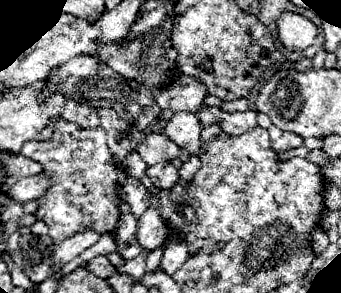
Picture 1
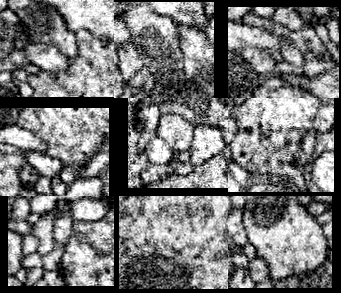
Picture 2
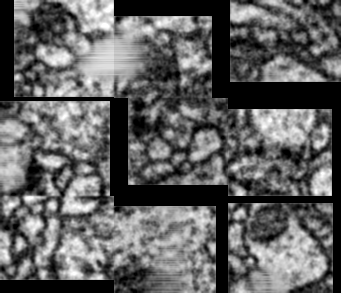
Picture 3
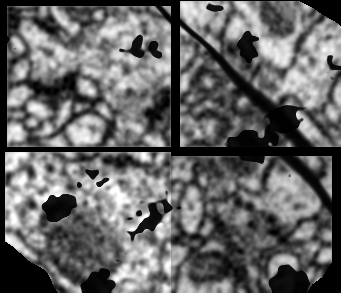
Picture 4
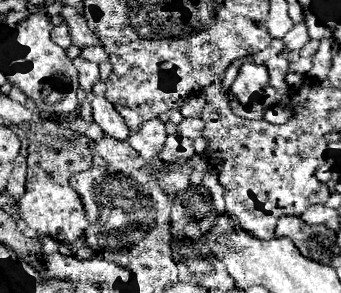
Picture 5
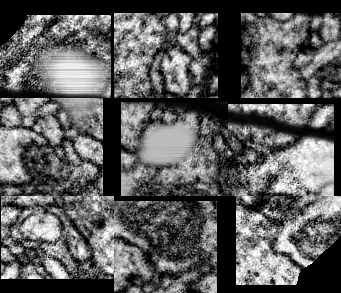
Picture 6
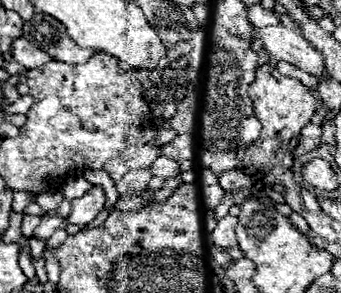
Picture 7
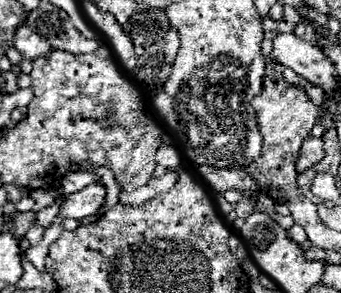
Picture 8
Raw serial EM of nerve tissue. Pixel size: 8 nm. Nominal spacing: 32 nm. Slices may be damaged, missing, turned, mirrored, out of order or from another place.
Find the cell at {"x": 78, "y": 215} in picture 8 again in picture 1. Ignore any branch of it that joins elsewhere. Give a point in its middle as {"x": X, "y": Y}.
{"x": 152, "y": 230}

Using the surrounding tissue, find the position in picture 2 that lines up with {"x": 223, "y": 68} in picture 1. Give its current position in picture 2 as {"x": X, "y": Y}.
{"x": 258, "y": 137}

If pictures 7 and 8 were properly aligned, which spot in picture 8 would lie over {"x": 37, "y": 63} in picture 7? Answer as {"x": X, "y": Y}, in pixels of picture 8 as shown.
{"x": 42, "y": 53}

